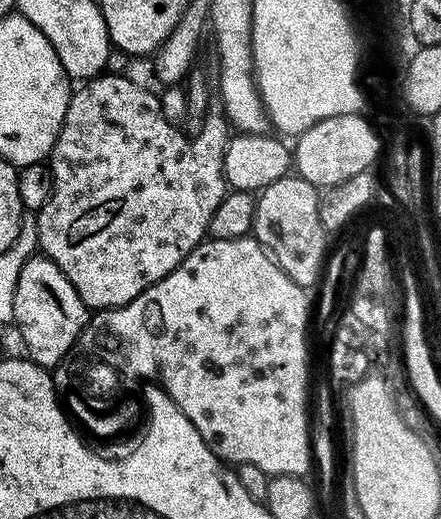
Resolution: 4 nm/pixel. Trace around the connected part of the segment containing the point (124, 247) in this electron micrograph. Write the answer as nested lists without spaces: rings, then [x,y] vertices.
[[[101,74],[95,79],[87,81],[83,85],[81,92],[73,91],[68,101],[68,110],[64,115],[64,125],[60,128],[60,133],[56,139],[56,144],[52,148],[50,157],[50,169],[52,171],[52,194],[43,209],[35,213],[36,243],[39,251],[43,255],[49,256],[70,278],[70,286],[78,290],[78,298],[90,310],[103,310],[106,308],[121,308],[128,304],[138,294],[142,294],[150,286],[154,286],[166,274],[170,274],[195,248],[204,243],[208,236],[210,218],[214,218],[214,210],[224,201],[224,197],[230,191],[230,185],[224,179],[224,159],[228,150],[230,139],[230,121],[223,111],[209,111],[205,118],[205,129],[200,137],[189,139],[177,125],[171,124],[164,117],[160,109],[160,97],[154,91],[143,88],[140,84],[135,84],[128,76],[108,76]]]

